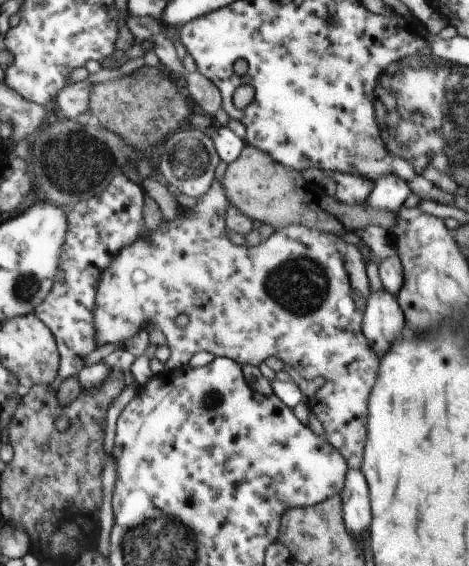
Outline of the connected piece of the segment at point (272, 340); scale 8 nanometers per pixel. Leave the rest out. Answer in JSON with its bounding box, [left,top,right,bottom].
[94,180,379,470]

